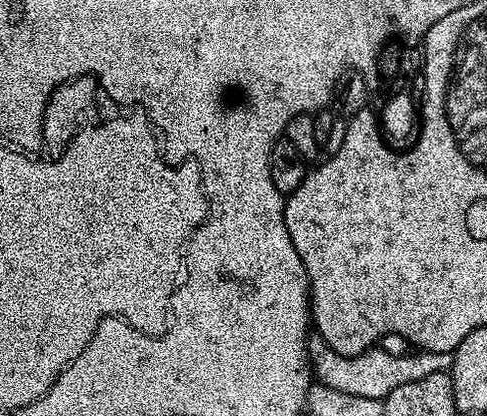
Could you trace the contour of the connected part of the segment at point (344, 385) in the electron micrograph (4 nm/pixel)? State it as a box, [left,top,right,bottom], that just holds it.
[306,333,454,400]

